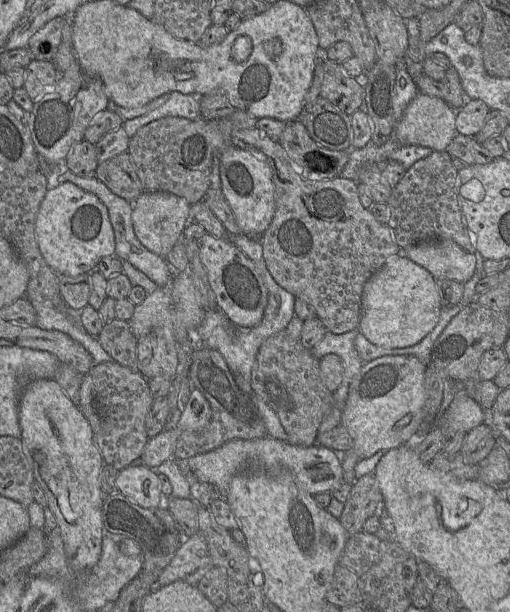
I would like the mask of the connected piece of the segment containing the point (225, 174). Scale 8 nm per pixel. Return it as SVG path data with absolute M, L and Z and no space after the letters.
M230 146L219 155L221 191L241 231L251 238L260 238L275 213L274 184L268 163L250 152Z

